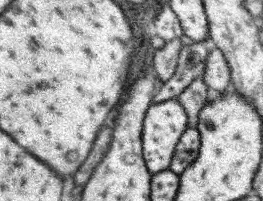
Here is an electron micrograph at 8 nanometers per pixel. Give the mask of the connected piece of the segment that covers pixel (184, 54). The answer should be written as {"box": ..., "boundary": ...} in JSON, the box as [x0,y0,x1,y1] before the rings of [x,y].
{"box":[150,36,214,104],"boundary":[[[209,36],[207,39],[199,41],[199,43],[181,46],[179,56],[177,56],[175,72],[167,81],[159,85],[155,95],[151,98],[150,104],[176,98],[195,77],[203,75],[206,55],[213,48],[214,45]]]}

